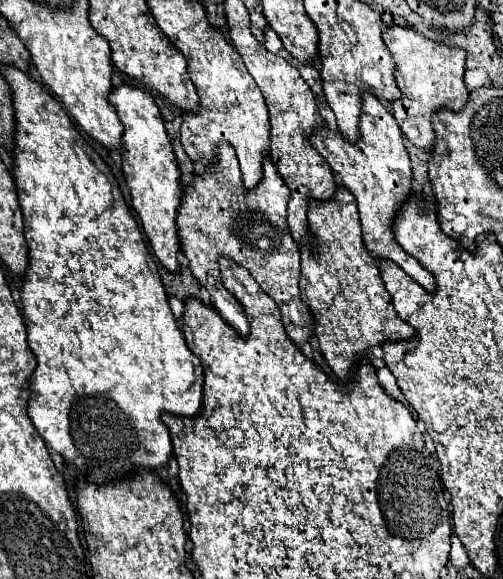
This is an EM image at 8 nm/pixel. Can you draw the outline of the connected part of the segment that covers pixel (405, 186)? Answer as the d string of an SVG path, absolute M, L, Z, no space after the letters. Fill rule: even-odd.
M364 95L362 115L360 115L360 141L346 143L338 131L330 131L328 127L318 129L314 133L312 145L314 149L328 161L336 179L348 189L358 205L360 223L362 223L362 237L364 245L376 259L390 259L398 267L402 267L416 283L420 283L428 293L436 293L436 281L430 271L426 271L412 255L408 255L394 237L394 221L396 213L412 195L412 161L404 147L402 131L390 111L374 99L374 95Z

